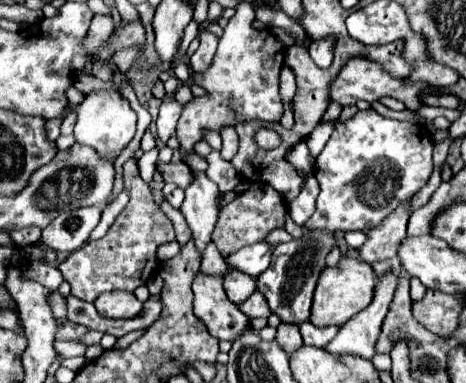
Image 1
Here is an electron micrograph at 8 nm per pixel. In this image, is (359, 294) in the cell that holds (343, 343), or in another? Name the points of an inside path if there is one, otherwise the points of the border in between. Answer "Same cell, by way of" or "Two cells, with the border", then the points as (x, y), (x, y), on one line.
Two cells, with the border (340, 327), (349, 322), (350, 318), (355, 317), (356, 314), (359, 314), (370, 304), (377, 277)

